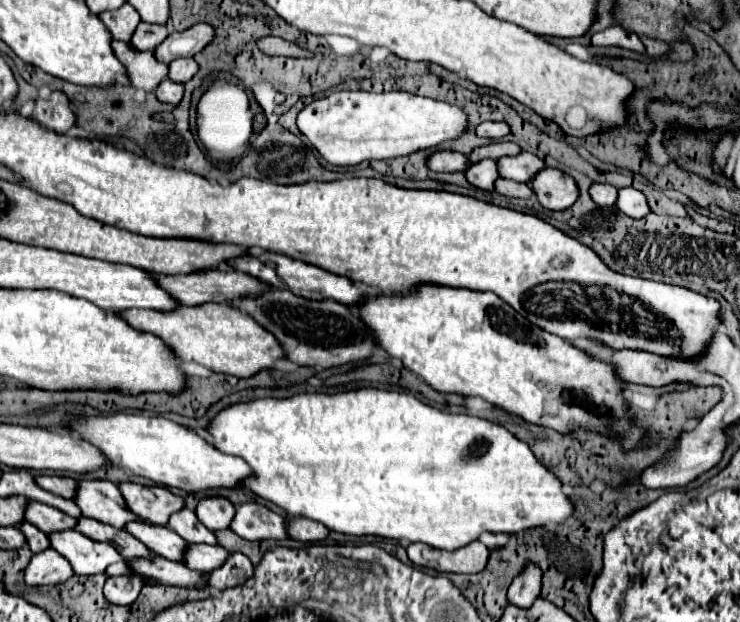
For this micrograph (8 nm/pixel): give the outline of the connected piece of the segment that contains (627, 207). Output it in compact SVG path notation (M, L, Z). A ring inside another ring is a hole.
M620 188L616 206L624 214L628 214L630 218L644 218L646 214L650 214L650 206L648 206L646 196L636 188Z

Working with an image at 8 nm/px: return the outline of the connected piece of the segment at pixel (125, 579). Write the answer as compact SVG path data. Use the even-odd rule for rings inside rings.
M112 576L106 580L104 596L116 606L130 606L142 588L142 578L138 576Z

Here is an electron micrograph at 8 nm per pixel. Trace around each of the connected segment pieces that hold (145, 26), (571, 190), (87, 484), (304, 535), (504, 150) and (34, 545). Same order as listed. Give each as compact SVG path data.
M140 22L140 26L136 28L136 32L132 36L132 46L136 46L136 50L154 50L160 42L164 42L164 38L168 34L170 34L170 30L166 26Z
M544 168L532 180L536 198L544 208L566 210L578 200L578 184L570 174L556 168Z
M82 480L76 504L82 510L82 516L114 528L124 528L128 522L144 522L130 512L118 486L108 480Z
M288 518L288 532L294 540L302 542L322 542L330 534L324 524L308 518Z
M492 142L488 146L482 146L482 148L476 148L472 154L470 154L470 162L476 164L480 160L486 160L486 158L492 158L492 160L500 160L502 156L516 156L520 154L520 146L514 144L514 142Z
M22 522L20 530L22 530L24 536L28 538L28 546L30 546L30 550L32 550L34 554L36 554L36 552L44 552L44 550L50 548L50 538L48 538L48 534L44 534L42 530L38 530L36 526L32 526L32 524L28 524L28 522Z

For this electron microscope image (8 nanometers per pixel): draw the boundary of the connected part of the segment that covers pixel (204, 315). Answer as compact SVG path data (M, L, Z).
M228 304L180 306L180 310L172 310L172 314L160 314L156 310L126 310L122 318L130 322L132 328L162 338L182 362L198 362L214 372L238 378L250 378L262 370L272 370L276 360L286 358L286 350L268 330L258 326L258 322L252 322L242 310Z

